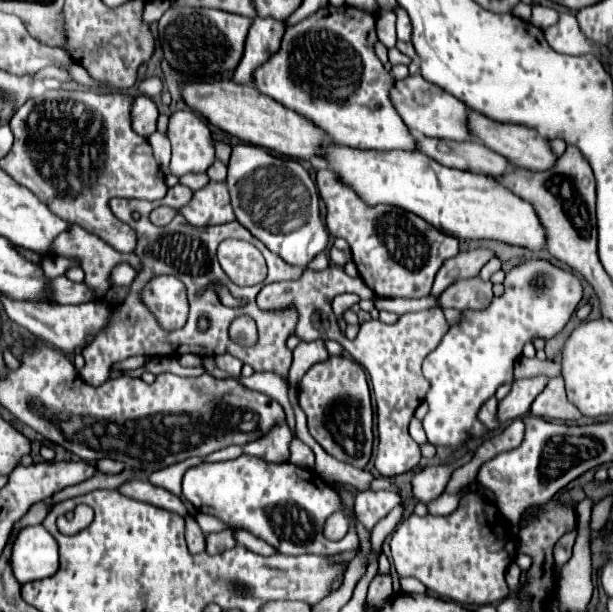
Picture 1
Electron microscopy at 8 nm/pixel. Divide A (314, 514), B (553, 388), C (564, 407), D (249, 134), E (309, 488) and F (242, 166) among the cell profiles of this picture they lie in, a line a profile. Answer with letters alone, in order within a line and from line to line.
A E
B C
D
F

